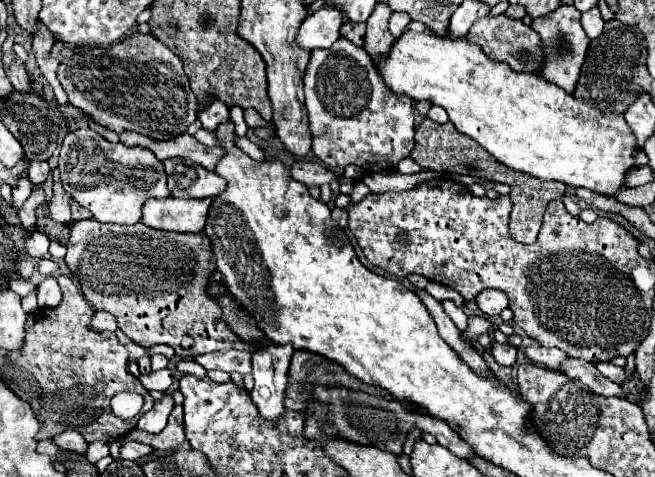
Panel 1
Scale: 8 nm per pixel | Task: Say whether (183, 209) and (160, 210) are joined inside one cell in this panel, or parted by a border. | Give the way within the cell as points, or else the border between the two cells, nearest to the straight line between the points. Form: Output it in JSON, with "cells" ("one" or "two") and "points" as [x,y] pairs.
{"cells":"one","points":[[171,206]]}

